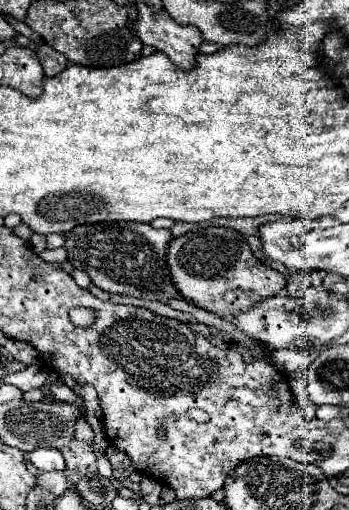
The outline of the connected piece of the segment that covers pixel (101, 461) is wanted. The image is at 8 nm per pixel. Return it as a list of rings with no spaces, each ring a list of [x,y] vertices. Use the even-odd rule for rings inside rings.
[[[105,454],[100,455],[100,457],[97,460],[97,469],[98,473],[110,480],[110,482],[115,487],[117,493],[119,493],[119,488],[121,484],[116,480],[116,478],[113,476],[111,464]]]

